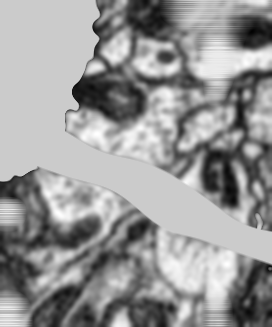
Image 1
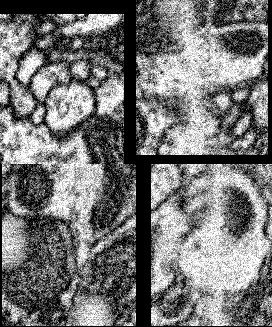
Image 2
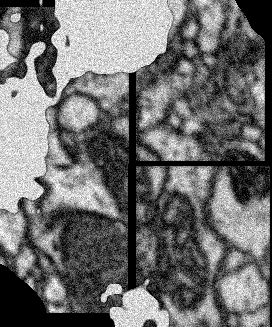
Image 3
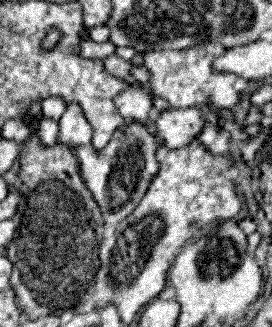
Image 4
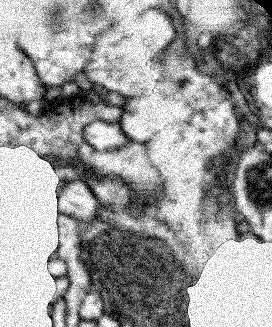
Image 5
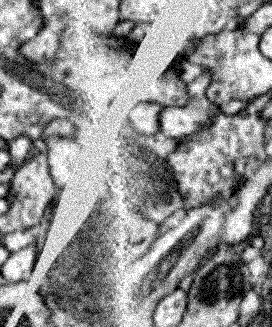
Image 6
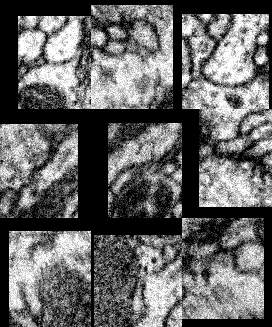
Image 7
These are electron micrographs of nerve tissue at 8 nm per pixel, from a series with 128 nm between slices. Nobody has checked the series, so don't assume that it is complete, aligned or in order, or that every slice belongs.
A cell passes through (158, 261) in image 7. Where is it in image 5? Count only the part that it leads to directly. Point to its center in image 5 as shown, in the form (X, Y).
(140, 271)

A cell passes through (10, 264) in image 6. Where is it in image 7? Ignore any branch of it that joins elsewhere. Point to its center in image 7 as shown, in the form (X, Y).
(59, 48)

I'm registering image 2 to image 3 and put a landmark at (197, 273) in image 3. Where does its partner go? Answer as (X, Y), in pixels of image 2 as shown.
(125, 293)

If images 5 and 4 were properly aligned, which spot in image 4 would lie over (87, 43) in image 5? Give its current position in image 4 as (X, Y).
(180, 30)

